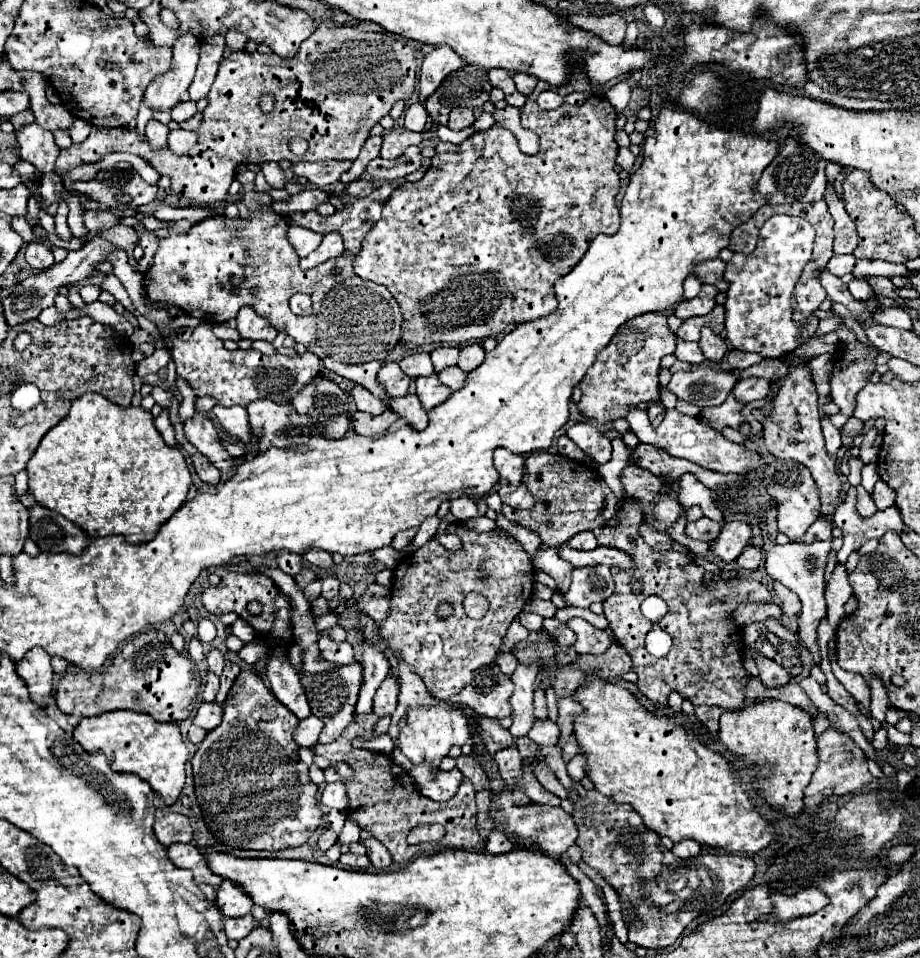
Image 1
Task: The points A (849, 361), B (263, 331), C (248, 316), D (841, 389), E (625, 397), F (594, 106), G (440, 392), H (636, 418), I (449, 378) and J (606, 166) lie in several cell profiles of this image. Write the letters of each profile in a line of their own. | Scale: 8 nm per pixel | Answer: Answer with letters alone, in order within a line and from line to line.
A D
B C
E
F J
G
H
I

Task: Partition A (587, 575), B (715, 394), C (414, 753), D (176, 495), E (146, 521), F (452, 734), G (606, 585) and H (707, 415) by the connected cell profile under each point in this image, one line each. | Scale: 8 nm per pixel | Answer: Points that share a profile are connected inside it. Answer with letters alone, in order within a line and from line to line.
A G
B
C F
D E
H

